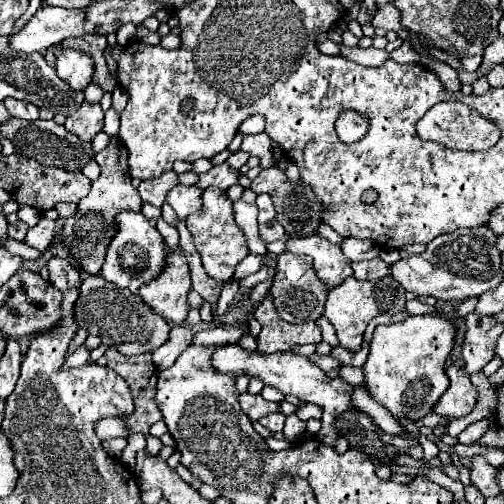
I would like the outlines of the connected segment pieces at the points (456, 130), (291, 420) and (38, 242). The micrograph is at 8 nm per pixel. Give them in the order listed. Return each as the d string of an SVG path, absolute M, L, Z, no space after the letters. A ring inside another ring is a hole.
M460 101L440 102L425 112L425 116L417 122L417 134L421 140L431 140L431 142L439 142L447 148L453 150L487 150L491 146L497 144L497 140L501 138L499 128L495 128L495 122L483 118L481 114L477 114L477 110L469 108Z
M293 413L286 417L283 434L286 440L290 441L291 443L295 443L299 440L299 437L303 431L305 431L305 429L305 422L301 420L295 413Z
M41 216L39 224L27 232L25 244L33 246L37 250L47 250L49 242L53 240L53 236L55 236L55 220L49 220L49 218Z

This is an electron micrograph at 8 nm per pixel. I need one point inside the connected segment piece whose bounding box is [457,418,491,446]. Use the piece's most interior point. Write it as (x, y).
(471, 433)

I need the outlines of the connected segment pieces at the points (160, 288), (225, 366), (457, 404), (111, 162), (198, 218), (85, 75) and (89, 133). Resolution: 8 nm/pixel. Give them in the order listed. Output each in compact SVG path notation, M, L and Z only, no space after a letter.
M167 246L167 266L159 278L139 288L143 302L147 302L159 316L171 324L185 322L189 314L187 294L191 290L191 270L183 248Z
M225 344L221 346L215 356L213 356L213 366L219 370L219 372L229 372L233 376L257 376L261 378L265 384L269 386L275 386L279 388L283 394L287 396L297 396L299 400L303 402L311 402L311 404L317 404L321 410L323 410L323 428L319 430L317 438L321 442L327 442L327 444L335 444L335 438L337 438L337 430L335 430L335 420L347 412L347 410L359 410L353 400L351 400L351 394L353 394L353 386L347 384L343 378L329 378L317 364L313 364L307 356L299 356L299 354L269 354L269 356L263 356L259 352L253 352L249 354L247 350L243 350L239 344Z
M449 366L447 376L449 376L451 384L445 390L445 394L439 398L439 402L433 410L439 416L447 416L449 420L457 420L475 408L477 390L471 384L469 374L459 366Z
M113 136L111 144L95 156L95 162L99 162L101 174L91 184L89 194L79 202L77 214L65 220L65 226L63 226L63 244L69 248L77 266L87 274L101 272L107 244L115 236L115 214L119 214L121 210L141 212L141 204L143 204L137 188L133 188L131 184L129 166L127 166L127 148L121 144L117 136Z
M213 186L207 188L203 192L203 210L197 210L195 214L191 214L187 218L187 228L193 236L195 248L201 254L207 276L221 280L221 282L231 280L235 266L249 254L249 248L247 248L245 234L241 232L241 228L235 222L233 202L227 198L227 194L223 190L215 190Z
M55 48L55 70L61 80L65 80L73 90L85 90L91 84L93 62L81 50Z
M83 102L83 106L71 114L65 122L65 130L69 134L75 134L79 138L83 138L85 142L87 140L93 140L95 134L99 134L103 130L103 110L99 104L89 104L89 102Z

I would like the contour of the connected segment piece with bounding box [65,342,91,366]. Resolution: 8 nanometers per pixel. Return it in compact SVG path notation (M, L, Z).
M81 342L81 344L75 348L75 352L67 358L65 366L83 366L83 364L87 364L89 352L91 352L91 350L85 346L85 342Z

